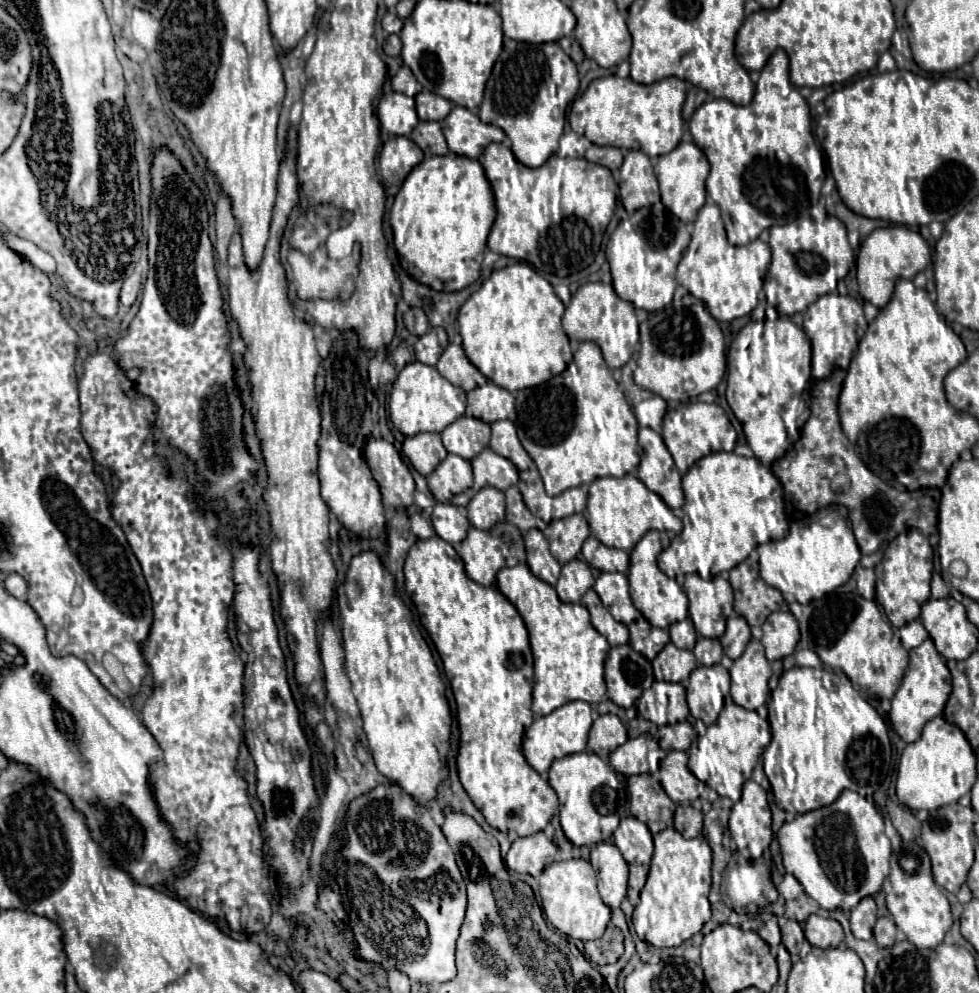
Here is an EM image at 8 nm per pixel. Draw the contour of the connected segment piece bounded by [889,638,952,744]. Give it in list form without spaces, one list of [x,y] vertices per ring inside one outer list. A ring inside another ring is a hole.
[[[925,640],[921,646],[909,650],[909,668],[903,676],[903,682],[899,690],[895,692],[891,700],[891,710],[889,710],[889,722],[893,730],[901,736],[903,742],[915,742],[921,736],[923,726],[941,716],[945,702],[952,692],[952,677],[947,670],[945,658],[937,654],[937,648],[933,646],[933,640]]]

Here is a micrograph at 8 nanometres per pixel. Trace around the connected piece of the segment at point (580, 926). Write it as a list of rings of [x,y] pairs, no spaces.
[[[565,860],[565,862],[553,862],[549,864],[539,878],[539,894],[543,900],[543,908],[547,914],[547,920],[565,936],[579,938],[583,942],[601,938],[609,920],[611,920],[611,908],[599,898],[597,892],[597,876],[593,874],[593,868],[587,860]]]

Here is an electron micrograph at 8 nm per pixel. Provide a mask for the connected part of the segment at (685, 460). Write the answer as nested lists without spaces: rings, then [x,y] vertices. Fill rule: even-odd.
[[[703,402],[685,404],[677,410],[669,408],[663,418],[661,436],[663,436],[671,456],[675,460],[675,466],[681,474],[685,474],[689,470],[689,466],[693,466],[693,462],[697,462],[705,454],[713,454],[719,450],[732,451],[737,443],[736,430],[729,418],[725,416],[725,410],[717,404],[703,404]]]

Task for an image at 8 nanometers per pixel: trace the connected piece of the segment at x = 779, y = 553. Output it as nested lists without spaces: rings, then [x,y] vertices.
[[[837,518],[835,524],[829,528],[813,520],[793,524],[787,538],[761,544],[757,552],[761,578],[769,586],[781,590],[784,596],[797,600],[799,604],[819,600],[845,584],[861,558],[855,536],[843,518]]]

